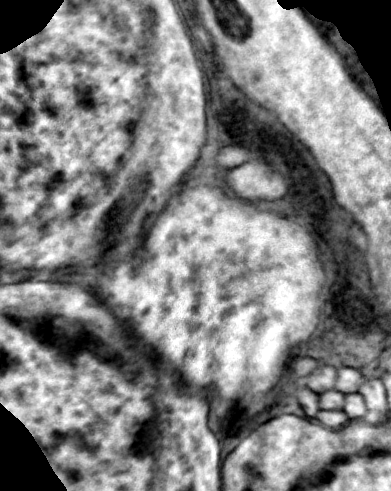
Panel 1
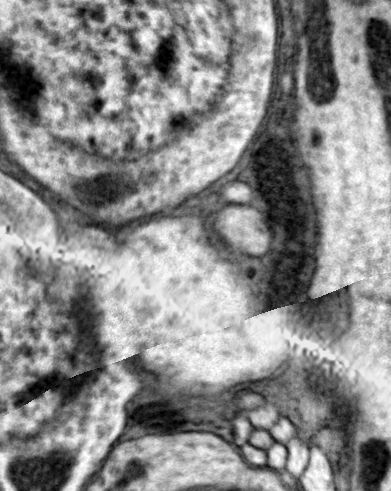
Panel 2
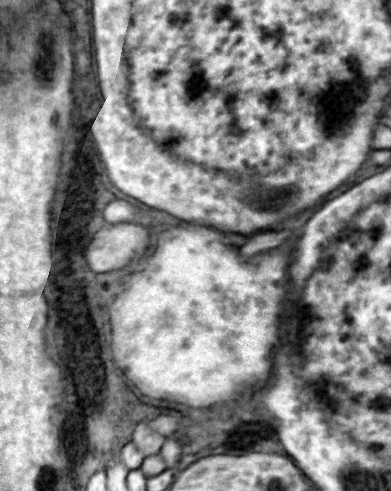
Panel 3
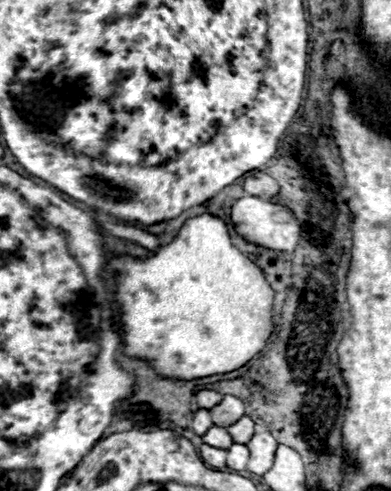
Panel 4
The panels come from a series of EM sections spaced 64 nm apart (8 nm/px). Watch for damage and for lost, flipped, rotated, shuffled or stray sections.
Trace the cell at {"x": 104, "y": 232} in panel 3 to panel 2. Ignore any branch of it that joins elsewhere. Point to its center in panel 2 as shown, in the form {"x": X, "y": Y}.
{"x": 243, "y": 228}

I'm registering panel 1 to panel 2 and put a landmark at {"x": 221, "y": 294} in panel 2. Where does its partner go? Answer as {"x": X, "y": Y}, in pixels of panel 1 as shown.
{"x": 268, "y": 243}

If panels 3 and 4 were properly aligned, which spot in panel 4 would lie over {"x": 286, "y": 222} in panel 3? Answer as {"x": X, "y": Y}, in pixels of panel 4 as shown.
{"x": 106, "y": 213}

